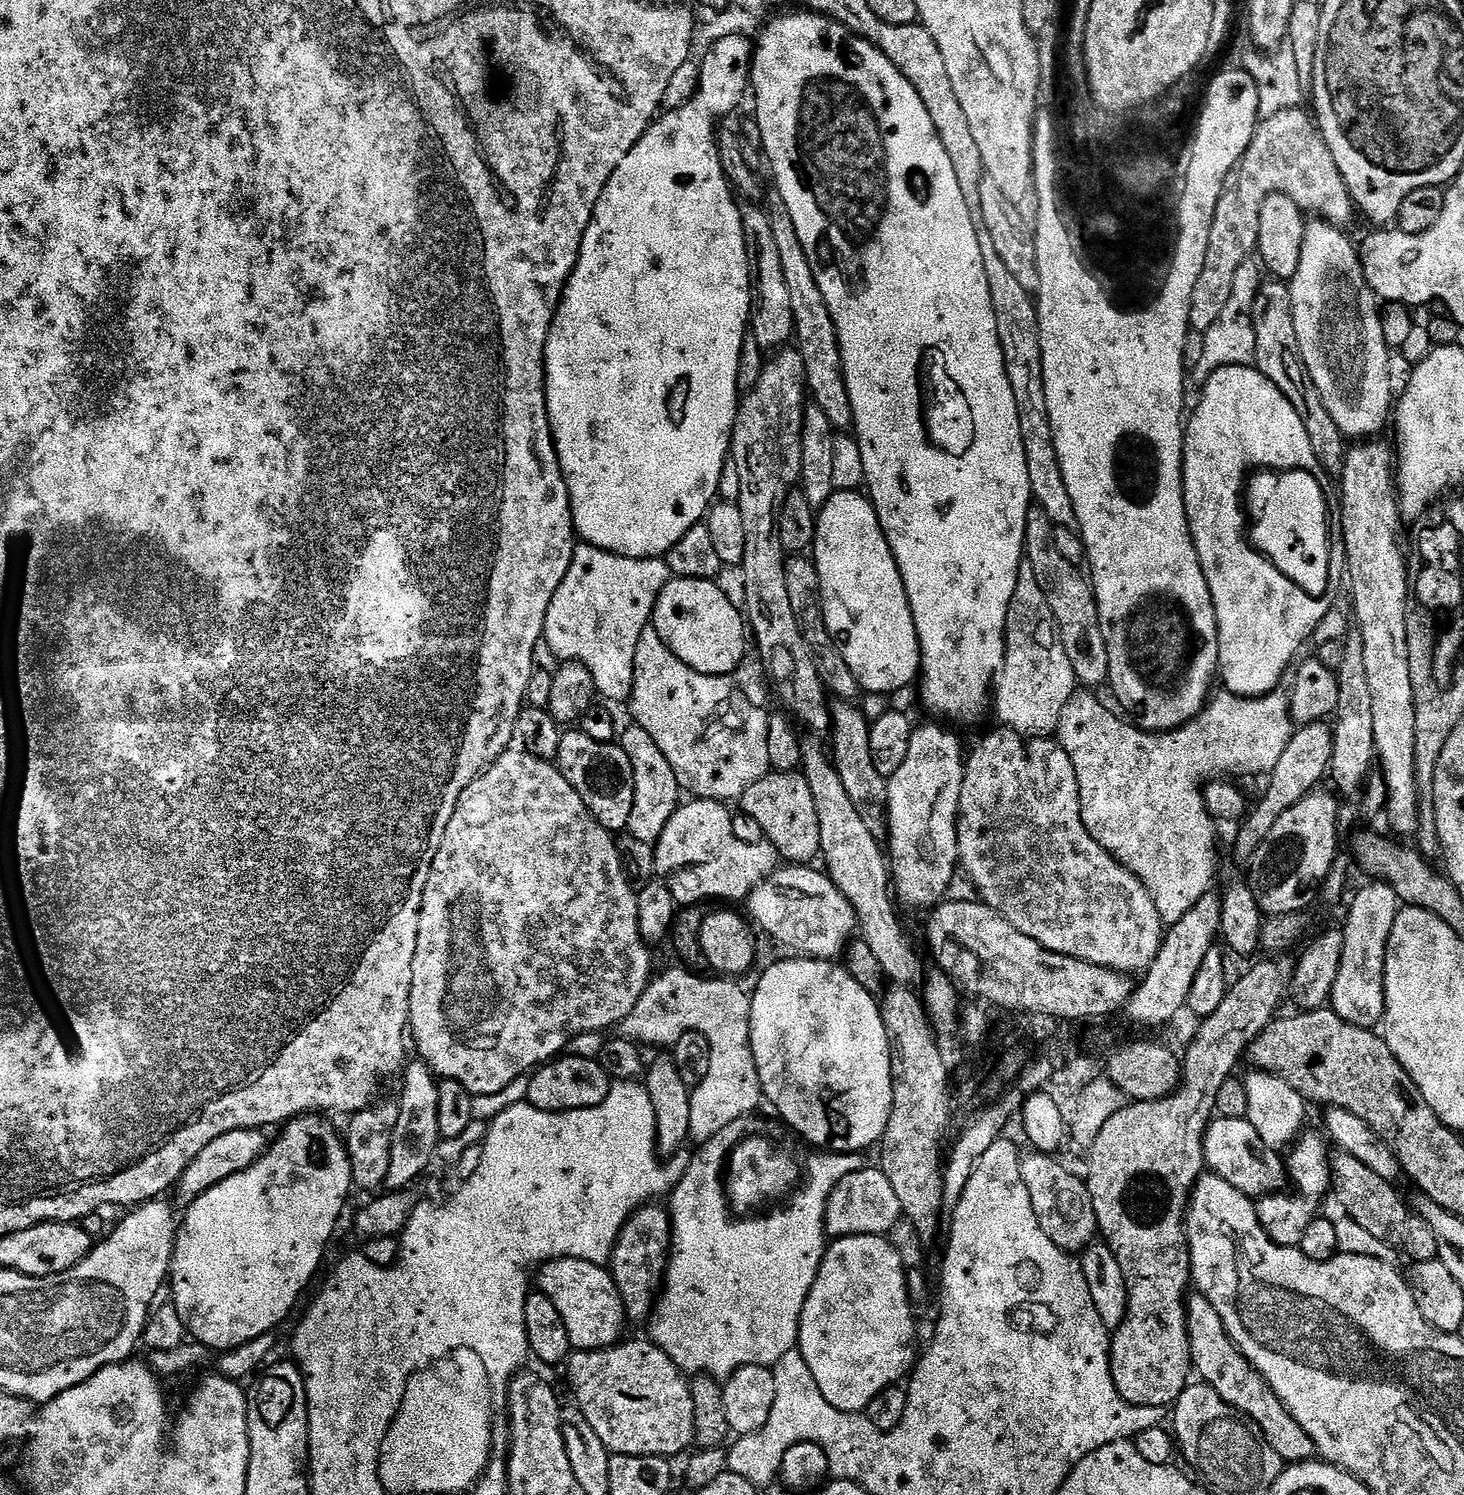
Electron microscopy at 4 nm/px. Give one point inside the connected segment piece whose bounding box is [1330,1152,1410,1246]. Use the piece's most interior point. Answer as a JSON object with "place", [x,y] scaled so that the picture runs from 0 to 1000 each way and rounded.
{"place":[938,804]}

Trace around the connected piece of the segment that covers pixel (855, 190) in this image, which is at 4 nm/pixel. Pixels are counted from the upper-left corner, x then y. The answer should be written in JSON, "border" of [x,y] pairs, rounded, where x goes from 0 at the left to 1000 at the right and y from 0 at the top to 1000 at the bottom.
{"border":[[[554,7],[549,8],[538,8],[531,13],[527,13],[522,19],[519,24],[519,29],[516,30],[514,35],[514,53],[512,54],[513,61],[516,62],[516,86],[519,88],[519,94],[522,96],[522,102],[527,109],[527,118],[530,120],[529,128],[532,128],[534,135],[540,142],[542,147],[542,152],[545,155],[545,160],[548,162],[548,166],[553,173],[553,178],[558,187],[559,192],[561,194],[561,199],[564,201],[567,211],[572,219],[572,226],[574,233],[574,241],[577,243],[577,253],[578,261],[580,262],[581,270],[583,272],[583,281],[581,286],[585,288],[583,290],[583,297],[589,306],[590,312],[590,322],[593,325],[592,331],[596,335],[600,344],[601,353],[604,355],[605,363],[608,365],[610,373],[615,382],[615,386],[617,390],[617,394],[622,403],[622,408],[624,413],[624,419],[628,430],[628,446],[630,452],[628,453],[628,468],[637,476],[637,480],[648,482],[664,482],[672,473],[676,471],[676,464],[684,449],[686,449],[686,422],[687,421],[687,413],[690,408],[690,400],[693,400],[693,395],[698,389],[697,385],[697,377],[700,377],[701,370],[699,369],[699,361],[701,360],[701,346],[702,342],[706,339],[705,333],[705,326],[704,325],[704,314],[701,312],[701,298],[698,298],[698,285],[695,282],[695,269],[693,269],[693,258],[690,258],[690,253],[687,250],[687,242],[684,237],[684,229],[682,226],[682,213],[679,210],[679,202],[676,199],[676,189],[673,189],[673,175],[671,175],[671,165],[668,165],[668,149],[665,140],[660,138],[660,132],[657,131],[657,124],[654,124],[654,116],[652,115],[652,108],[649,108],[649,103],[646,103],[646,98],[642,94],[642,90],[639,89],[639,85],[635,78],[635,74],[633,72],[633,68],[630,67],[625,58],[617,52],[613,44],[594,27],[582,21],[577,16],[572,15],[568,11],[562,10]]]}

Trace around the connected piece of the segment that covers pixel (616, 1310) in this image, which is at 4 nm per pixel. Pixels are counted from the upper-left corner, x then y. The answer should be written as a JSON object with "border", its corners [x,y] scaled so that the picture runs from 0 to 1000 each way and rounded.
{"border":[[[383,840],[370,846],[367,855],[368,864],[376,868],[381,876],[387,890],[386,896],[393,904],[415,902],[426,896],[426,886],[429,884],[426,870],[413,846],[400,844],[396,841]]]}

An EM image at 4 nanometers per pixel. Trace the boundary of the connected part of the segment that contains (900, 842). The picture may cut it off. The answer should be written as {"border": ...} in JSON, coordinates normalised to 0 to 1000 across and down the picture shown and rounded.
{"border":[[[637,483],[639,484],[631,484],[624,486],[623,493],[622,494],[622,499],[620,504],[616,509],[613,515],[606,520],[607,523],[607,561],[605,563],[606,569],[608,571],[608,586],[611,589],[611,597],[613,600],[615,605],[621,605],[623,607],[631,607],[630,609],[636,609],[643,604],[648,599],[648,593],[650,591],[653,583],[654,586],[654,579],[656,577],[656,569],[654,569],[654,555],[653,550],[656,548],[656,534],[657,534],[657,523],[658,522],[658,512],[660,510],[660,500],[658,503],[658,498],[650,490],[648,486],[642,483]]]}

